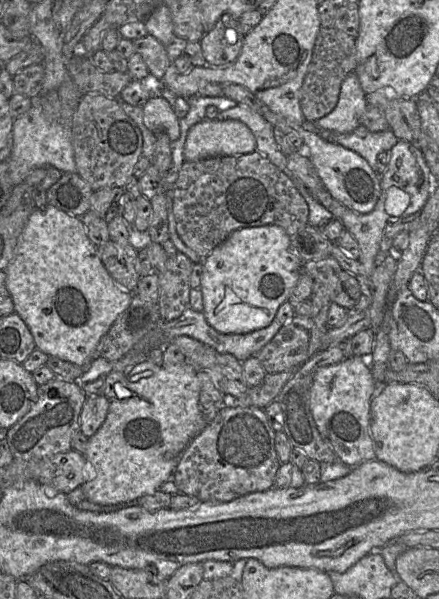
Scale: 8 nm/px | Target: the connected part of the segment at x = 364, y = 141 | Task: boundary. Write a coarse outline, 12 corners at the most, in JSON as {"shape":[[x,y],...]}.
{"shape":[[360,125],[342,134],[302,127],[359,154],[379,176],[377,157],[399,141],[392,130],[371,132]]}

